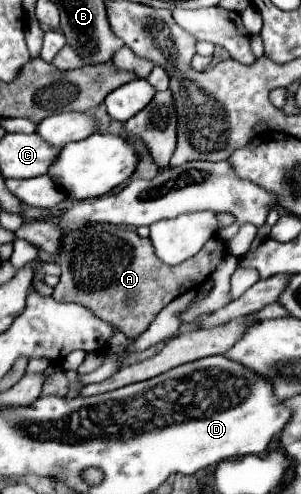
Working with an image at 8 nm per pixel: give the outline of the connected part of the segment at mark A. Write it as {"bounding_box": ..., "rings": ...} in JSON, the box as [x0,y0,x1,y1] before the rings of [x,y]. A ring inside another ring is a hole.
{"bounding_box":[41,217,225,339],"rings":[[[61,217],[41,219],[63,227],[63,239],[55,263],[61,265],[59,285],[53,291],[53,299],[59,303],[81,303],[93,311],[99,319],[117,327],[127,339],[141,335],[157,313],[169,305],[181,291],[197,289],[217,267],[225,245],[219,239],[211,239],[205,247],[181,265],[165,265],[157,259],[151,239],[141,239],[135,231],[127,231],[111,223],[87,223],[79,229],[63,225]]]}

